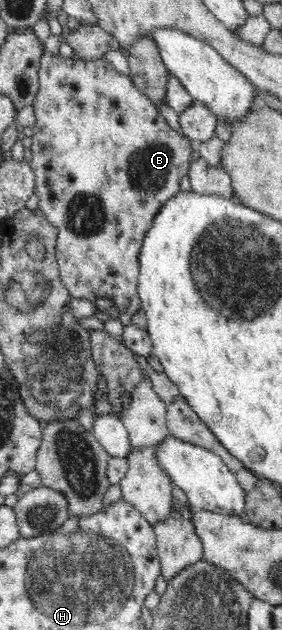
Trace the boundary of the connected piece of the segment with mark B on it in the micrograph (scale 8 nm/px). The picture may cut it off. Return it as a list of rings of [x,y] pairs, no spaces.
[[[44,51],[39,64],[38,71],[39,87],[33,100],[36,116],[35,127],[32,136],[32,160],[30,164],[34,167],[37,175],[36,194],[40,196],[40,208],[48,215],[48,219],[57,230],[56,258],[59,266],[59,274],[62,281],[66,283],[68,292],[73,297],[86,297],[90,299],[108,296],[122,312],[130,315],[140,309],[139,292],[137,280],[140,272],[140,250],[142,248],[146,233],[150,230],[160,212],[162,206],[173,196],[180,192],[182,178],[186,178],[190,158],[192,158],[193,143],[186,135],[174,130],[160,112],[152,99],[148,98],[131,79],[131,75],[121,74],[116,71],[110,63],[102,57],[78,58],[77,56],[64,58],[61,55],[51,54]]]

